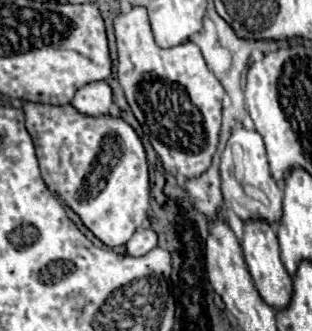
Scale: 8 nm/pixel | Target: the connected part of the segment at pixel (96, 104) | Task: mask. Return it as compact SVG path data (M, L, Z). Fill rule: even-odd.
M98 82L98 84L86 84L86 88L80 88L72 100L72 106L84 114L98 118L102 114L114 112L114 102L112 102L112 90L108 82Z

